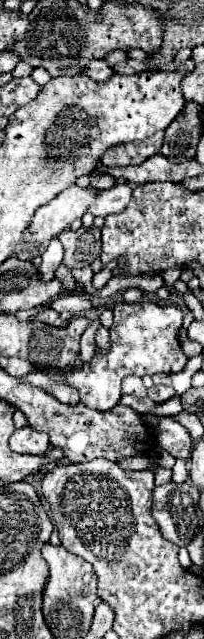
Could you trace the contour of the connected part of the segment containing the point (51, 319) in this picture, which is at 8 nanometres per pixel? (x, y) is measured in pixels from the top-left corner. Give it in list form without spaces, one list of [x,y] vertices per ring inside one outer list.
[[[43,307],[43,311],[41,311],[41,313],[37,313],[37,315],[35,315],[35,317],[31,317],[31,319],[43,321],[43,323],[47,323],[47,325],[55,325],[55,327],[65,325],[65,321],[61,319],[61,315],[59,315],[55,309],[51,309],[51,307]]]

